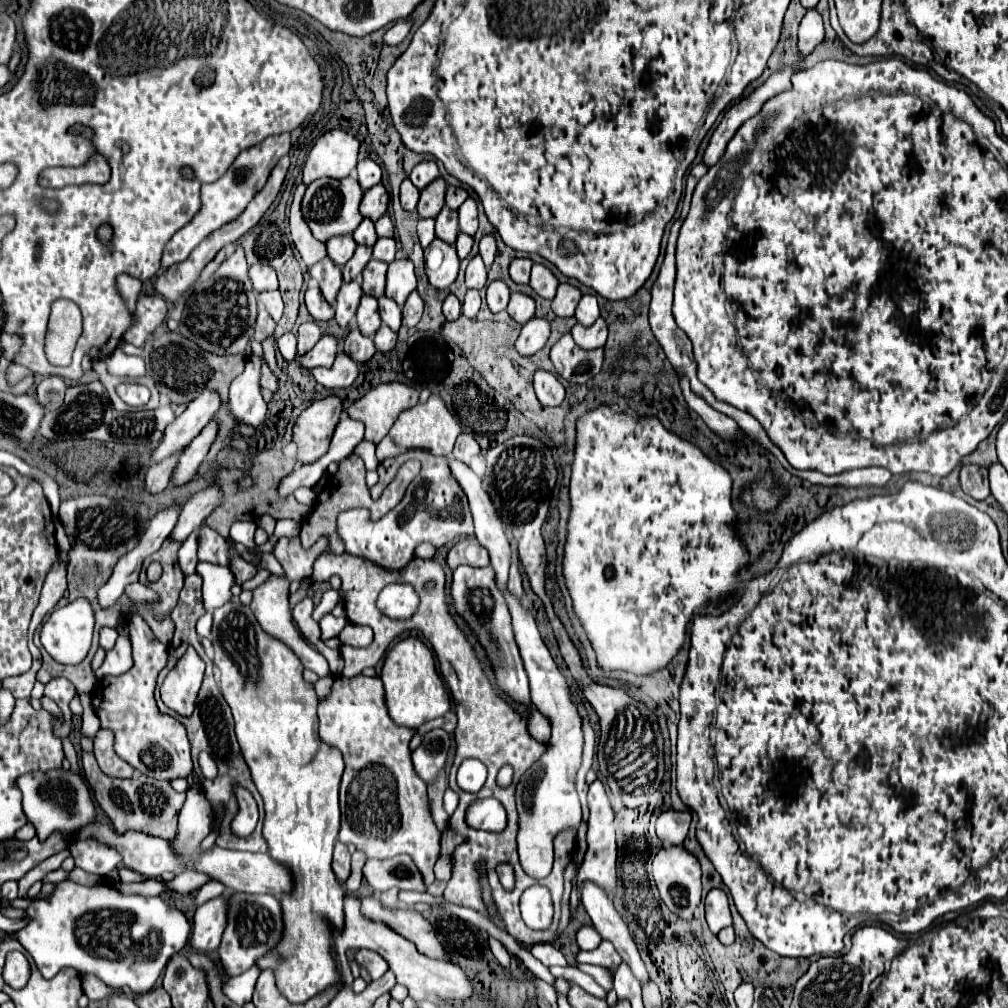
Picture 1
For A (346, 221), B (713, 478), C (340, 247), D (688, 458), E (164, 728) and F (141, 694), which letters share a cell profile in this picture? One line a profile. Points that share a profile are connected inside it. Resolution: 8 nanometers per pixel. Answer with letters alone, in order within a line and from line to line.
A
B D
C
E F

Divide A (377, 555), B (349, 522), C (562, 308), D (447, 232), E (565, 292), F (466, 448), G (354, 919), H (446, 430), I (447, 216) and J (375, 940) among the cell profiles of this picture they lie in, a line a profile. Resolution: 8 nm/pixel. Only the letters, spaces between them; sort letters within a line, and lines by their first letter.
A B
C E
D I
F
G J
H

